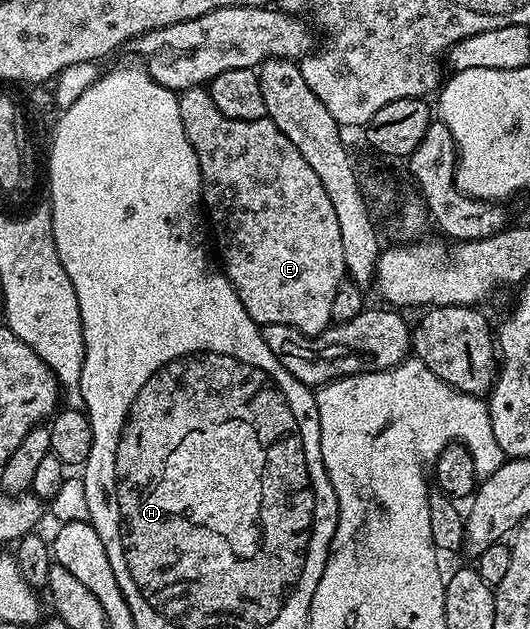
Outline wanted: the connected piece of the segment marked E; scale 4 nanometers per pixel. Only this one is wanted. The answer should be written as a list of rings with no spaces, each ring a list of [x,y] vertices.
[[[204,86],[185,88],[179,97],[178,114],[182,114],[186,138],[190,138],[194,154],[198,154],[202,204],[211,231],[212,228],[216,231],[215,251],[224,275],[234,286],[238,298],[242,298],[246,314],[261,326],[281,324],[297,328],[303,335],[317,336],[333,323],[330,305],[334,303],[338,286],[346,279],[338,218],[326,189],[318,182],[318,174],[310,170],[294,142],[290,142],[272,120],[226,118],[226,114],[214,106]]]

